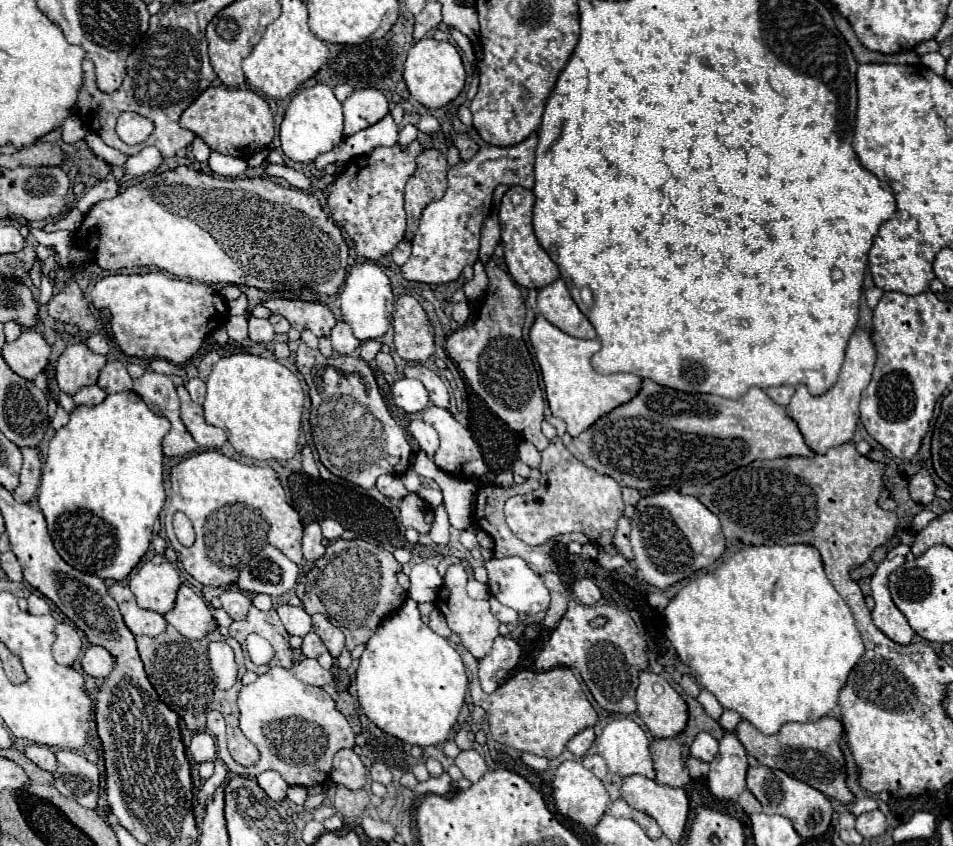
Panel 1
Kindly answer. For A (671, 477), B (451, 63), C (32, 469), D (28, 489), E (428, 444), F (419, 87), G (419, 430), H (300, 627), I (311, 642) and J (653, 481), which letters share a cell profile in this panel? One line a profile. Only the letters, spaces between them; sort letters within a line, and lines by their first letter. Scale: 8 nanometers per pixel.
A J
B F
C D
E G
H
I

